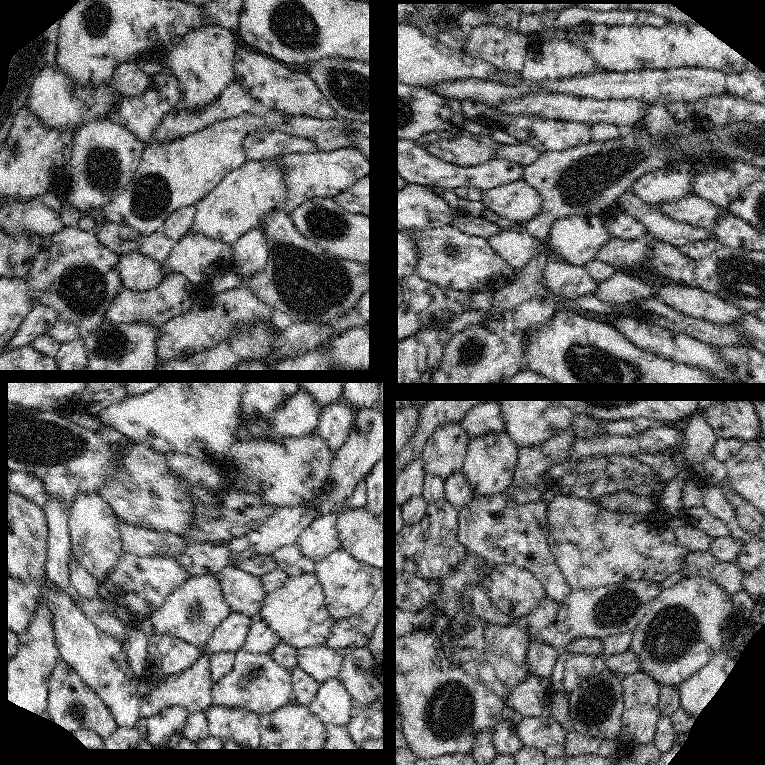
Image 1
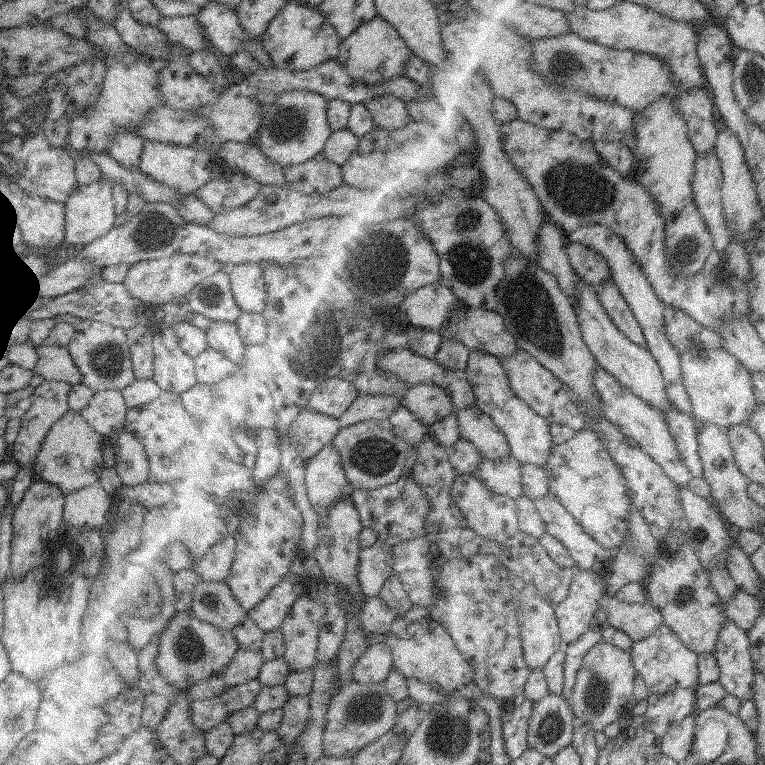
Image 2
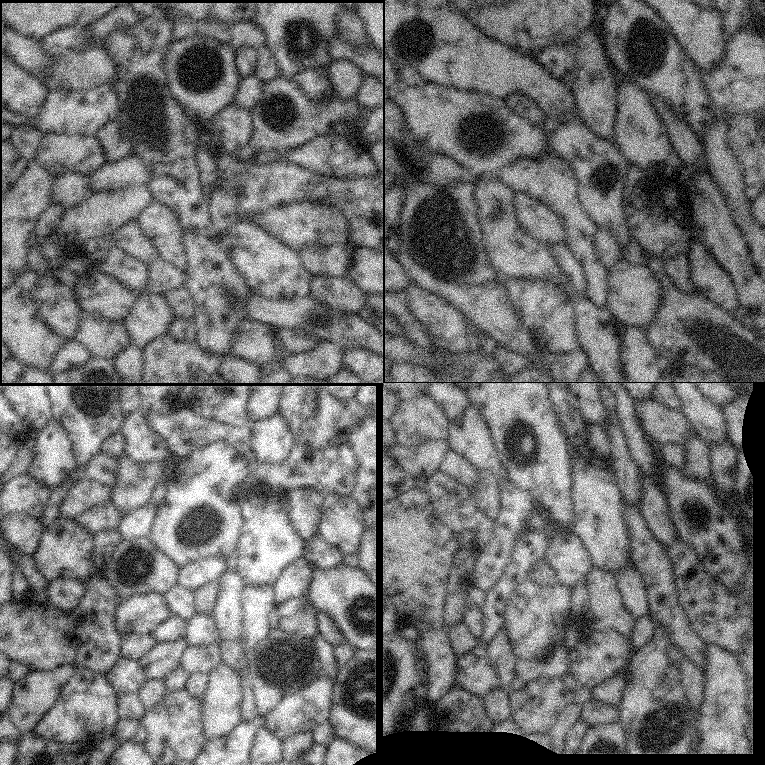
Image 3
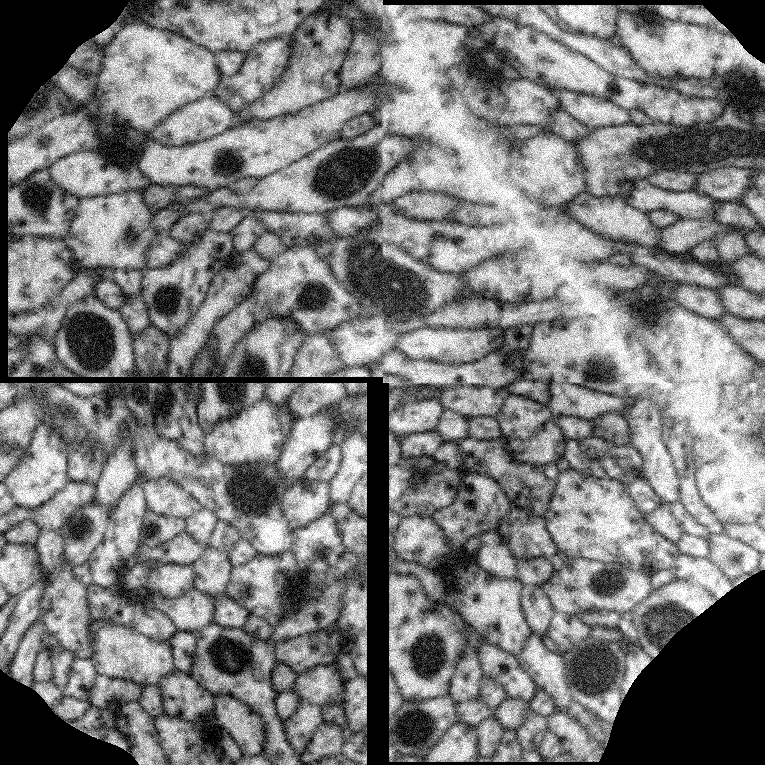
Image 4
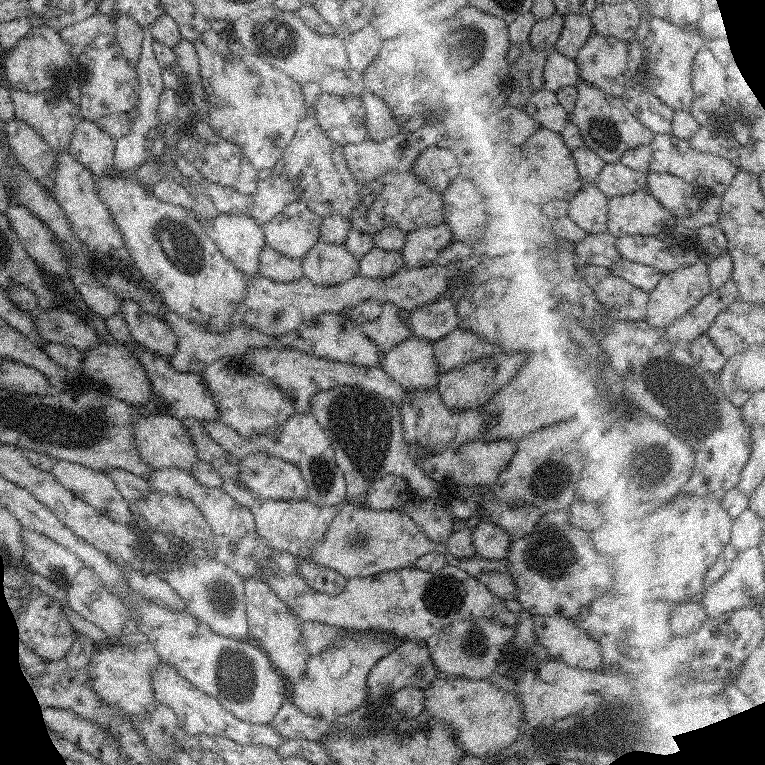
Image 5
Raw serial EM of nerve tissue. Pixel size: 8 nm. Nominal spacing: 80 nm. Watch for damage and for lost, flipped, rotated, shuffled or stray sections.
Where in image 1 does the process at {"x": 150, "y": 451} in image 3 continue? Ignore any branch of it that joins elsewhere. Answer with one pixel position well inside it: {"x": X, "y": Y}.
{"x": 320, "y": 661}

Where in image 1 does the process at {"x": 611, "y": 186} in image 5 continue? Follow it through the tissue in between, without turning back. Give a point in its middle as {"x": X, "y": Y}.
{"x": 231, "y": 634}

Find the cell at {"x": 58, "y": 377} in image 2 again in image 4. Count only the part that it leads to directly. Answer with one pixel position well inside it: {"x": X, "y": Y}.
{"x": 109, "y": 693}

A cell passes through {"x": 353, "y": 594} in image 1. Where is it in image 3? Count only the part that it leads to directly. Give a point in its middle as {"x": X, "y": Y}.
{"x": 222, "y": 395}

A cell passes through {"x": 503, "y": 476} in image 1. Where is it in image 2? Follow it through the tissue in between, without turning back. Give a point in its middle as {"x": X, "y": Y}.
{"x": 504, "y": 478}

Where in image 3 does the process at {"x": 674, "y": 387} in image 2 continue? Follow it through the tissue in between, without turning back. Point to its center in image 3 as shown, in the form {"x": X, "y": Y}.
{"x": 550, "y": 179}

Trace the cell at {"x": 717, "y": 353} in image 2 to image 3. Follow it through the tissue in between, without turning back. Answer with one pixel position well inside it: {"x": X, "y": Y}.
{"x": 634, "y": 293}

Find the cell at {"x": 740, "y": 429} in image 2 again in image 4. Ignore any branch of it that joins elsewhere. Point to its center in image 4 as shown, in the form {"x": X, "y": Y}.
{"x": 647, "y": 196}

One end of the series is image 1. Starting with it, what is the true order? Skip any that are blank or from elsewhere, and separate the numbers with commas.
1, 5, 3, 4, 2

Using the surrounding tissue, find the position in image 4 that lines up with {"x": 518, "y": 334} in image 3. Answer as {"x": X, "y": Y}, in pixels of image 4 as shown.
{"x": 504, "y": 311}

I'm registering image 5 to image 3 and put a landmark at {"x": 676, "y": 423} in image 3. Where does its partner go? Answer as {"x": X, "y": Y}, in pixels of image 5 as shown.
{"x": 38, "y": 331}

